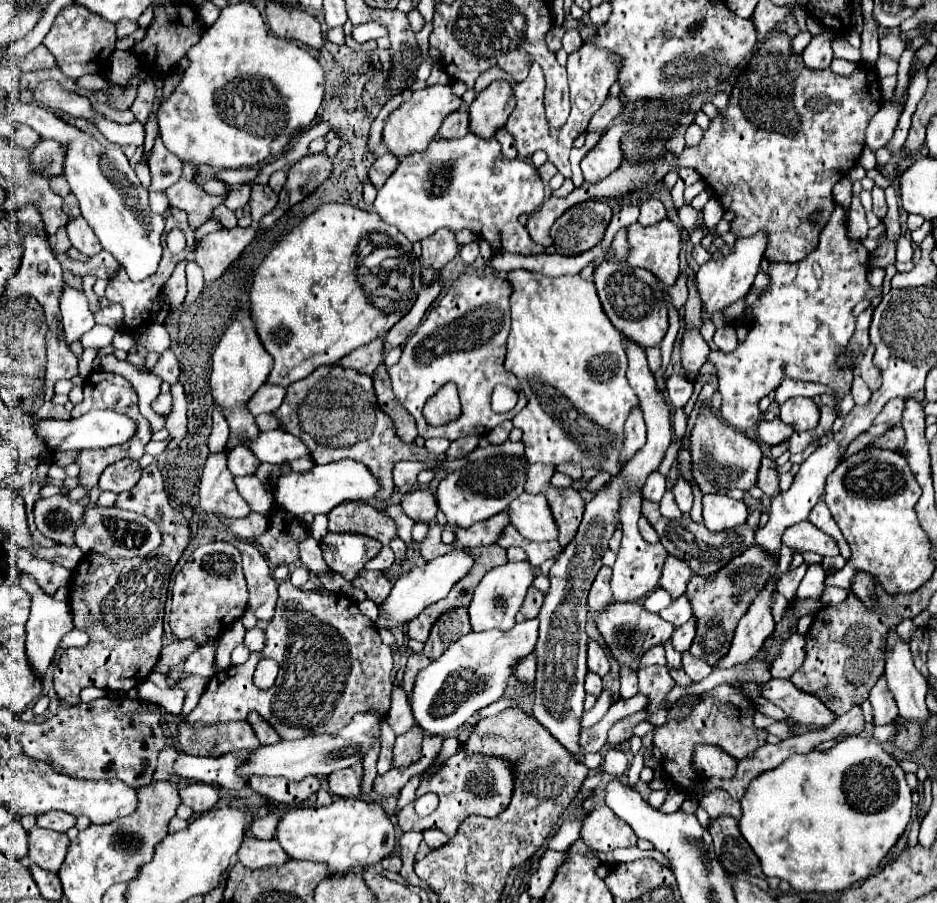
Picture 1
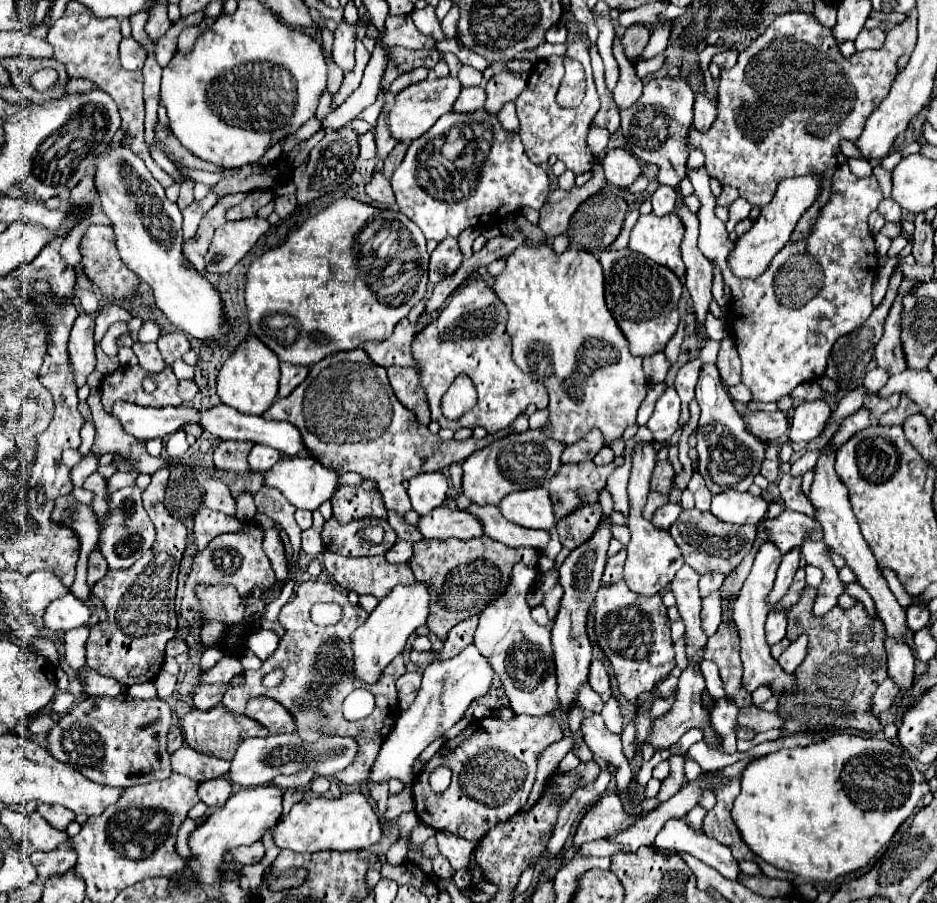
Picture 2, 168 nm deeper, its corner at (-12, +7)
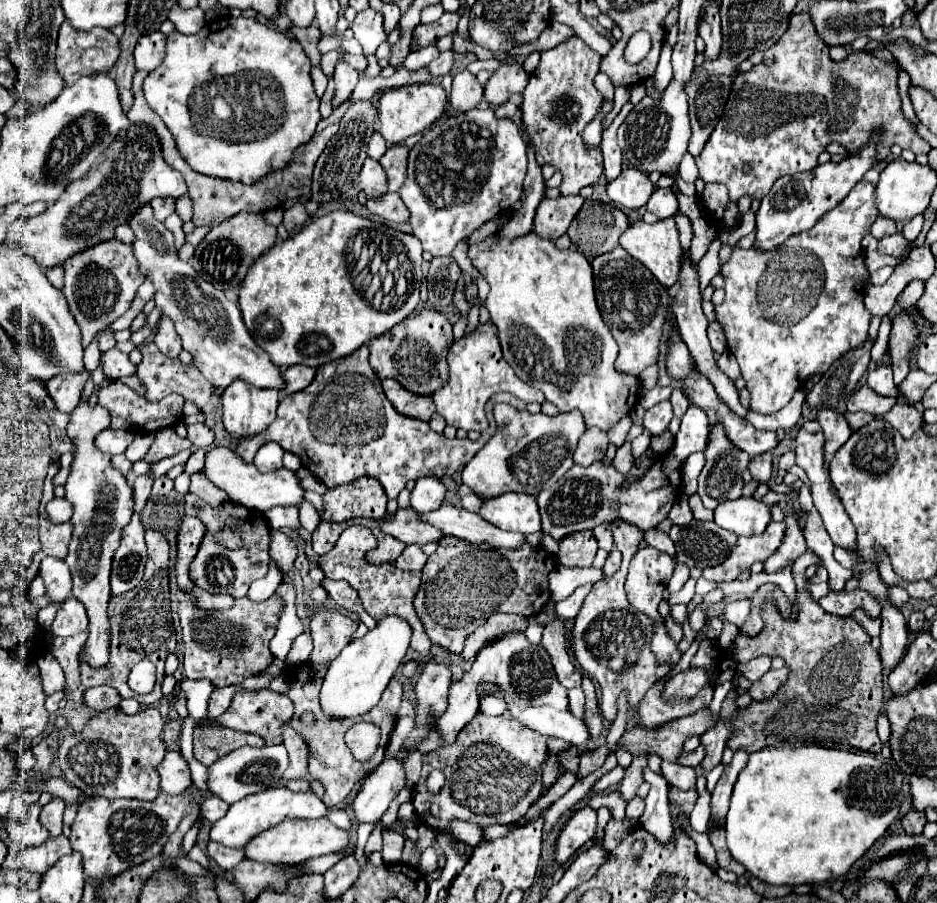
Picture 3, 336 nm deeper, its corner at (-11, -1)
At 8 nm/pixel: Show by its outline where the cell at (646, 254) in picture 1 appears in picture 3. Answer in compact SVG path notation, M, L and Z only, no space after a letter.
M672 218L668 220L658 220L654 224L646 224L644 220L638 220L634 224L630 224L626 228L626 232L620 236L620 246L634 256L636 260L640 260L656 278L660 284L664 284L666 288L674 286L678 276L680 276L680 260L682 260L682 250L680 250L680 242L678 242L678 230L676 224L672 222Z

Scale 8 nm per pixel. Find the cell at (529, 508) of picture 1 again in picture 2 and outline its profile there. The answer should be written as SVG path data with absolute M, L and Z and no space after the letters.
M531 488L507 494L507 498L503 498L497 508L509 522L525 528L549 530L555 526L553 506L545 488Z

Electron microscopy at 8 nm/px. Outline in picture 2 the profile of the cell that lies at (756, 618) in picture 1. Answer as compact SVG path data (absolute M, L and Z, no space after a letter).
M801 548L791 550L789 554L783 554L783 556L781 556L781 564L779 564L779 568L777 568L775 586L773 586L773 590L771 590L769 598L767 598L769 608L787 594L787 590L789 590L789 586L791 586L791 582L793 582L793 576L795 576L795 572L797 572L797 568L799 568L799 558L801 558Z

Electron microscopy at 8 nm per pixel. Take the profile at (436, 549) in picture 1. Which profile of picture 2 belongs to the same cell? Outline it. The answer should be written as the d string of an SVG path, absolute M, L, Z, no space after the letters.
M445 506L431 510L427 516L421 516L417 528L423 534L423 538L439 538L439 540L449 538L469 540L483 534L481 522L475 516Z

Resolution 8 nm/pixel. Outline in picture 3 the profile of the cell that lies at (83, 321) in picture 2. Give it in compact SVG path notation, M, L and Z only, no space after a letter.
M84 368L82 372L64 372L64 374L56 374L50 382L48 382L48 392L56 402L58 410L64 412L72 412L76 408L76 404L80 402L80 394L84 390L84 384L90 380L90 372Z

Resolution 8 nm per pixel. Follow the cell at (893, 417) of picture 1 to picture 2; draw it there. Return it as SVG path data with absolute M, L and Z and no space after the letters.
M867 394L865 402L863 402L863 408L873 412L875 416L881 416L881 414L885 414L887 410L891 410L891 408L895 408L899 404L899 396L901 394L891 394L887 398L879 398L875 394Z

